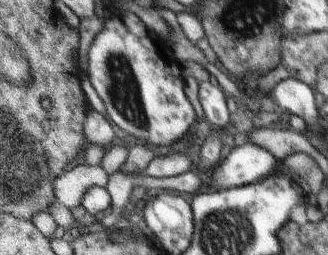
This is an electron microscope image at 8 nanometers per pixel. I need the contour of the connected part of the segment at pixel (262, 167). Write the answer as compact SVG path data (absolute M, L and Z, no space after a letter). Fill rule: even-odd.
M245 143L233 148L227 158L214 167L216 169L208 186L212 190L237 188L257 182L280 167L281 161L276 160L269 149Z

